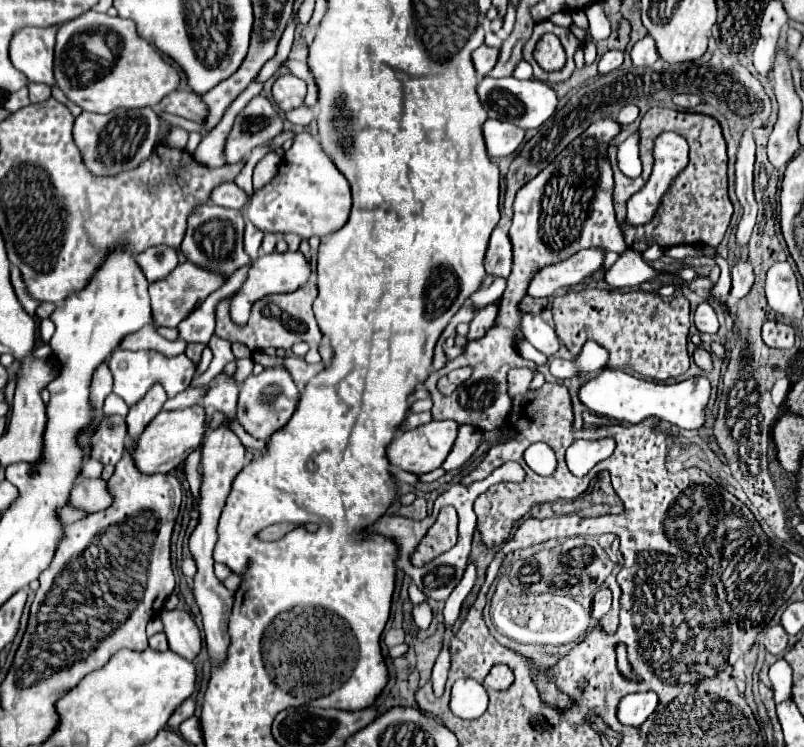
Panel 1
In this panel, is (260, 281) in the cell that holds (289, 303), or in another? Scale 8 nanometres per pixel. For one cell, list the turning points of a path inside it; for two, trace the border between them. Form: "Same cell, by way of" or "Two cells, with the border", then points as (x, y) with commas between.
Two cells, with the border (233, 295), (230, 304), (230, 316), (236, 324), (244, 325), (249, 320), (252, 304), (257, 299), (270, 294), (293, 292), (313, 277)

